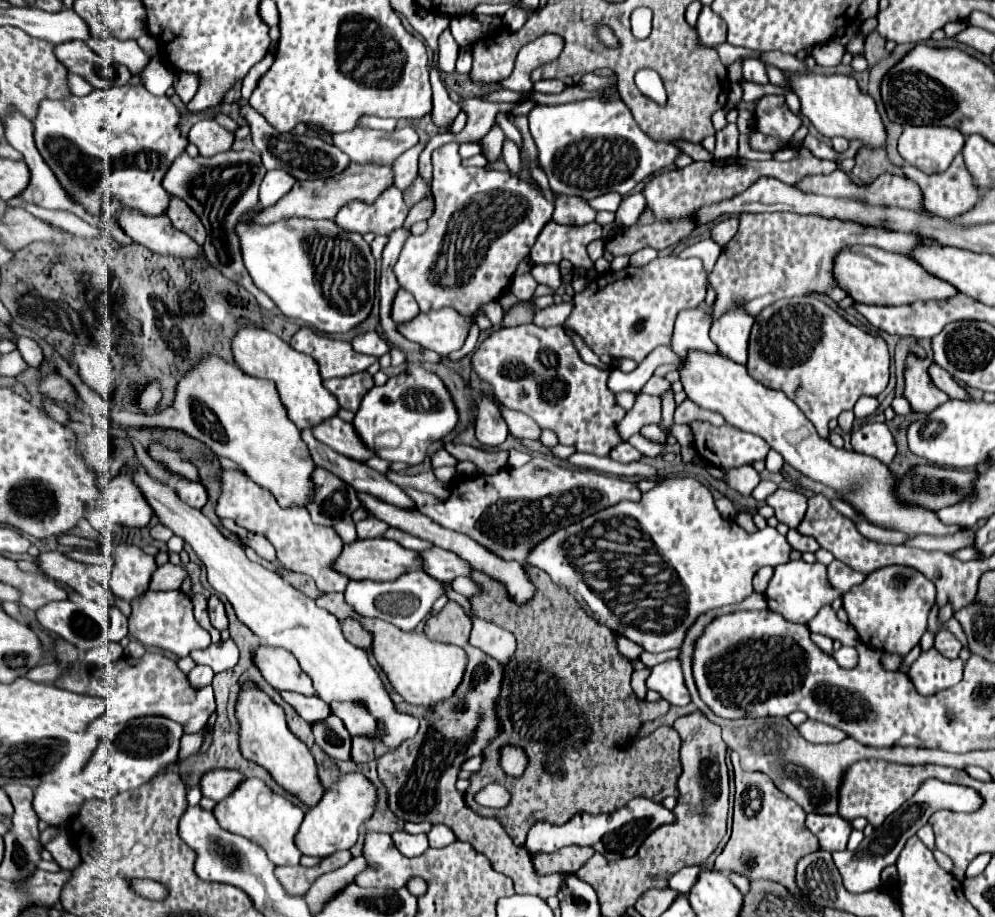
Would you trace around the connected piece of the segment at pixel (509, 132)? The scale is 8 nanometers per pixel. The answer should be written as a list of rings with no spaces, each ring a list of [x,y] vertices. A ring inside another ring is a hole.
[[[499,113],[497,114],[496,123],[502,128],[506,138],[514,141],[519,148],[522,146],[522,136],[519,130],[506,119],[505,114]]]

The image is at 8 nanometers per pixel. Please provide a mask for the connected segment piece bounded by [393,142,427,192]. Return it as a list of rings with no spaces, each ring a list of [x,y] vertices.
[[[419,142],[417,146],[413,146],[411,150],[407,150],[405,154],[401,154],[393,164],[395,164],[395,186],[401,190],[401,192],[407,192],[415,178],[417,178],[417,158],[419,154],[423,152],[427,142]]]

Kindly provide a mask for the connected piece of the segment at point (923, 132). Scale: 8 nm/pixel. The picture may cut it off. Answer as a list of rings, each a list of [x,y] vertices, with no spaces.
[[[905,126],[899,138],[901,158],[927,172],[943,172],[963,150],[965,136],[947,126]]]

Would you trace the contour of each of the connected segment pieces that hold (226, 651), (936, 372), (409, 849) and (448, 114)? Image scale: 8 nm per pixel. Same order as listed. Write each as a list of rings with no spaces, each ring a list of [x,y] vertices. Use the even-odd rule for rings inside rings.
[[[227,640],[227,642],[221,642],[221,644],[211,644],[205,650],[191,652],[191,658],[195,660],[195,664],[211,666],[213,672],[219,674],[219,672],[225,672],[225,670],[229,670],[237,664],[239,650],[237,650],[233,640]]]
[[[935,362],[929,366],[927,372],[929,372],[933,384],[937,384],[943,392],[947,392],[949,398],[957,398],[957,400],[967,400],[967,398],[971,398],[971,396],[949,376],[949,372],[943,370],[943,368],[939,368]]]
[[[395,832],[393,834],[393,842],[397,846],[397,850],[407,856],[407,858],[415,858],[421,856],[429,844],[427,844],[427,834],[407,834],[407,832]]]
[[[437,80],[437,82],[431,82],[433,86],[433,122],[439,126],[439,128],[447,128],[453,124],[453,120],[457,118],[457,114],[461,112],[459,104],[455,104],[449,96],[447,96],[447,90],[445,86]]]

